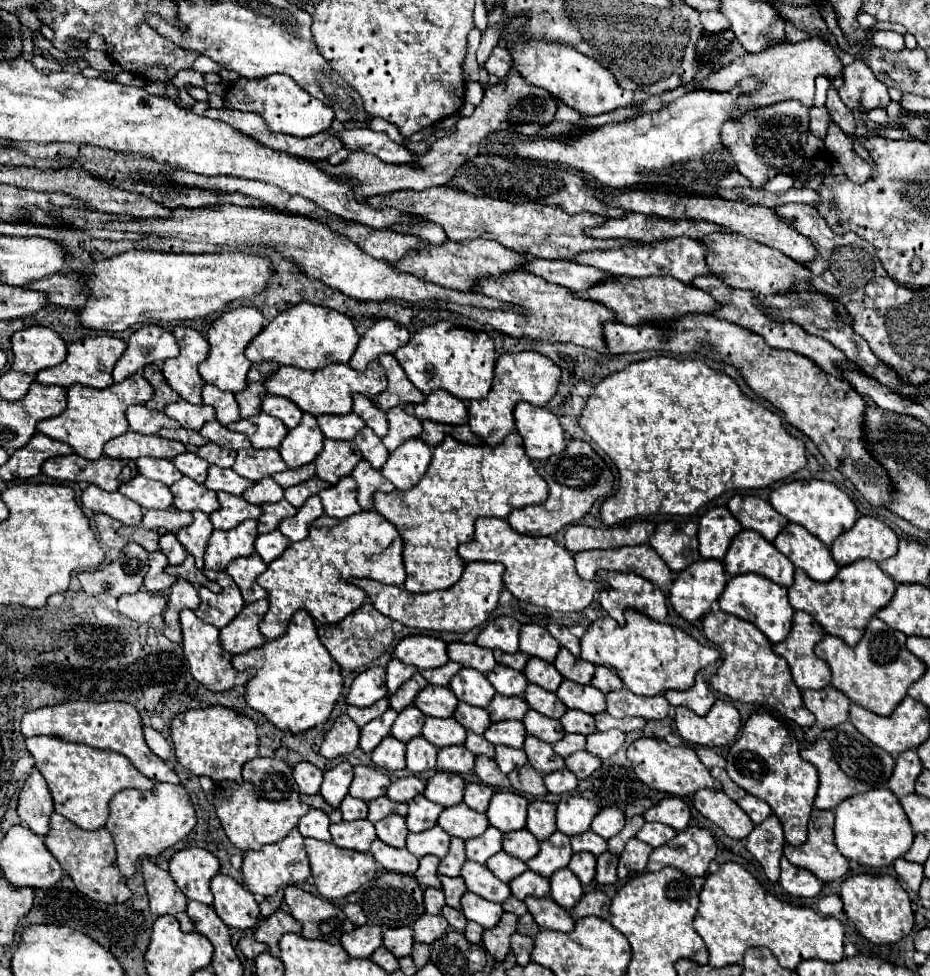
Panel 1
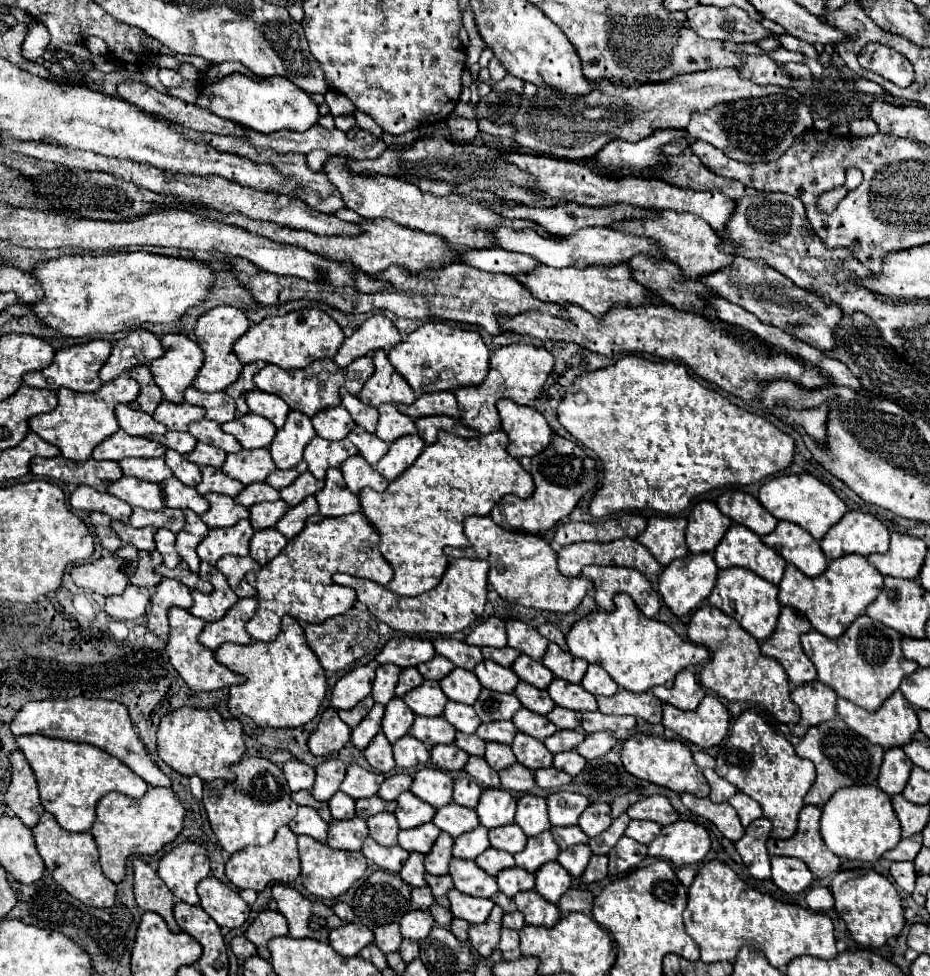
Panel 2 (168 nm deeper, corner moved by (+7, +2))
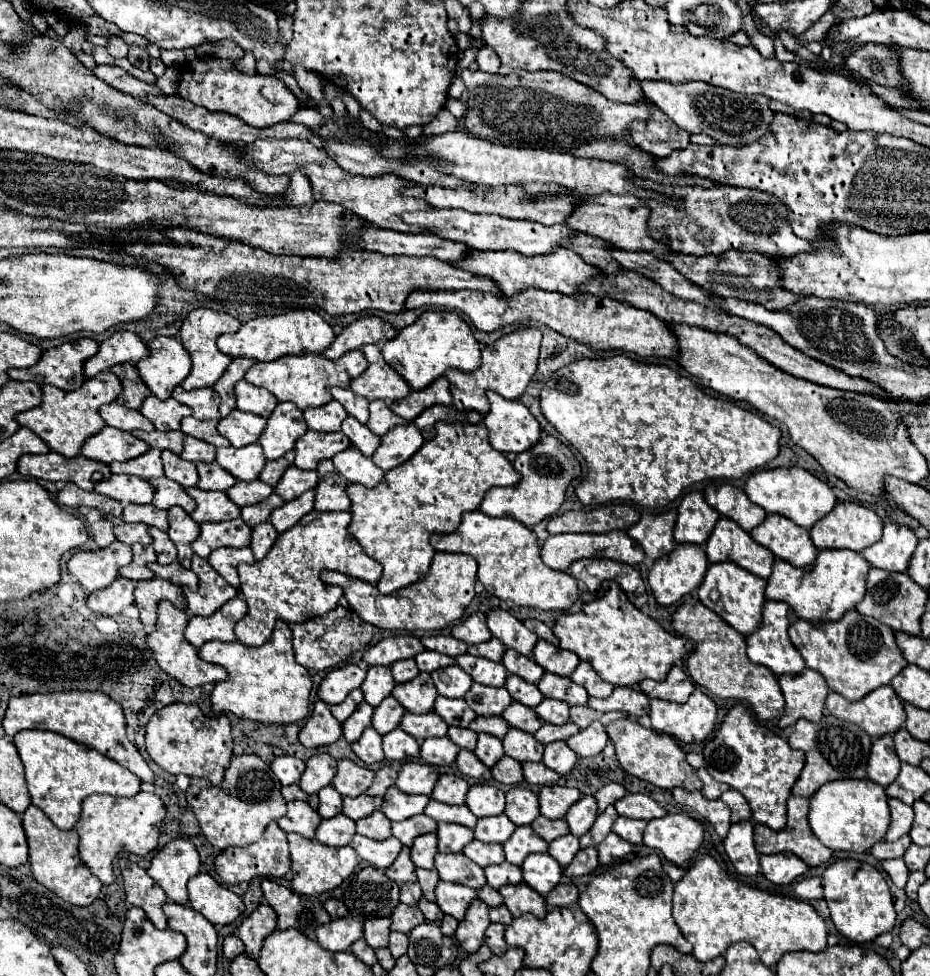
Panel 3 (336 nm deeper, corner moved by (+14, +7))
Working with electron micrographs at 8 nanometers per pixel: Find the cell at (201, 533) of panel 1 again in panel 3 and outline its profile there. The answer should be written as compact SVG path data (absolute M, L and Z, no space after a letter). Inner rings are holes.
M178 507L168 509L168 523L170 523L168 535L178 549L178 561L188 569L190 559L194 555L192 541L200 535L200 525L194 523L194 519L184 509Z

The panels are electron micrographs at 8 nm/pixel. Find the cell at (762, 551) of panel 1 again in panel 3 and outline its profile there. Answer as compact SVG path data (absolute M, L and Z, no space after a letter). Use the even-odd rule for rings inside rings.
M720 517L710 533L706 543L706 557L710 563L732 561L762 579L770 577L774 561L774 555L766 547L754 543L740 525L726 517Z

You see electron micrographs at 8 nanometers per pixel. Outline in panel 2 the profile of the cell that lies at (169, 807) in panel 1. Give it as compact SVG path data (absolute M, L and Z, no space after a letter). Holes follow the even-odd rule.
M153 788L141 796L131 798L121 792L109 792L97 802L97 820L91 834L99 848L99 862L109 880L119 884L125 878L127 856L133 854L157 854L165 844L173 842L183 830L185 808L171 788Z

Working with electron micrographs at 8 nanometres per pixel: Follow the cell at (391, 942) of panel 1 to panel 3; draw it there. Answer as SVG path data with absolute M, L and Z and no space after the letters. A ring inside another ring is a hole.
M388 917L368 919L364 923L364 939L372 949L388 947L388 935L390 935L390 919Z

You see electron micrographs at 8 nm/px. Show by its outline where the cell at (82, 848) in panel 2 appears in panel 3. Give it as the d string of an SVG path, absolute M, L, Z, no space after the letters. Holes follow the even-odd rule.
M30 805L22 813L22 825L28 837L28 863L32 867L34 879L66 903L90 905L98 897L102 883L86 869L86 865L82 865L78 857L78 833L74 829L60 831L36 805Z

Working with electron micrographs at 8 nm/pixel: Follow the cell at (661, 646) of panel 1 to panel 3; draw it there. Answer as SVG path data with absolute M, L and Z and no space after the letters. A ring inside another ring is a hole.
M604 581L604 583L612 583L612 589L604 591L604 595L592 603L586 603L582 607L580 613L566 613L566 615L560 615L556 619L556 625L554 625L554 635L560 639L560 649L568 649L572 653L576 653L582 661L588 661L594 671L608 683L612 685L626 685L626 687L632 687L632 685L638 685L642 679L654 679L654 681L664 681L666 679L666 673L670 671L670 667L674 665L674 661L678 659L684 659L688 653L692 653L692 643L690 639L686 637L680 637L680 635L672 635L668 631L664 631L652 617L644 615L640 609L636 609L626 593L620 589L618 583L614 581Z

